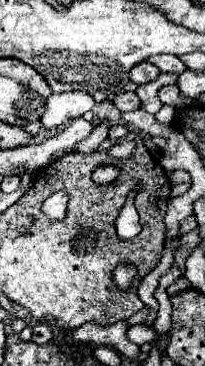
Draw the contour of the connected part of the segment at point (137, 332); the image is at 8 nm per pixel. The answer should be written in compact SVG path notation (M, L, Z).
M142 323L142 325L134 325L134 327L128 329L128 339L136 345L150 343L150 341L154 341L154 337L156 337L156 327L154 325Z

